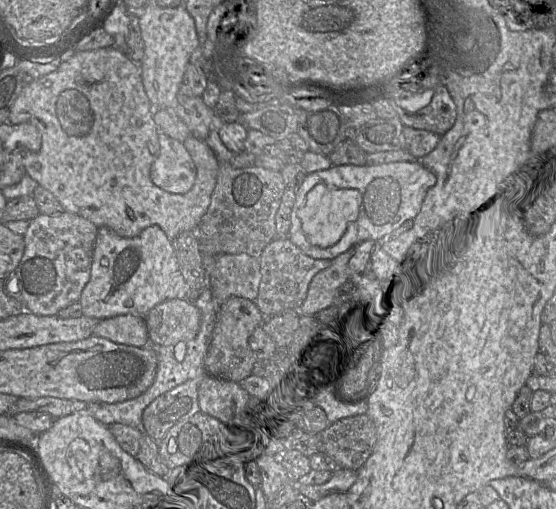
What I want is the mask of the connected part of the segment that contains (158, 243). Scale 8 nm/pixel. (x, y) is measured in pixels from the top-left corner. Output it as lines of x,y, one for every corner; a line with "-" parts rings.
159,226
146,227
130,238
98,228
90,279
78,300
84,316
100,320
124,314
144,317
157,304
174,298
190,302
189,286
180,271
173,241

